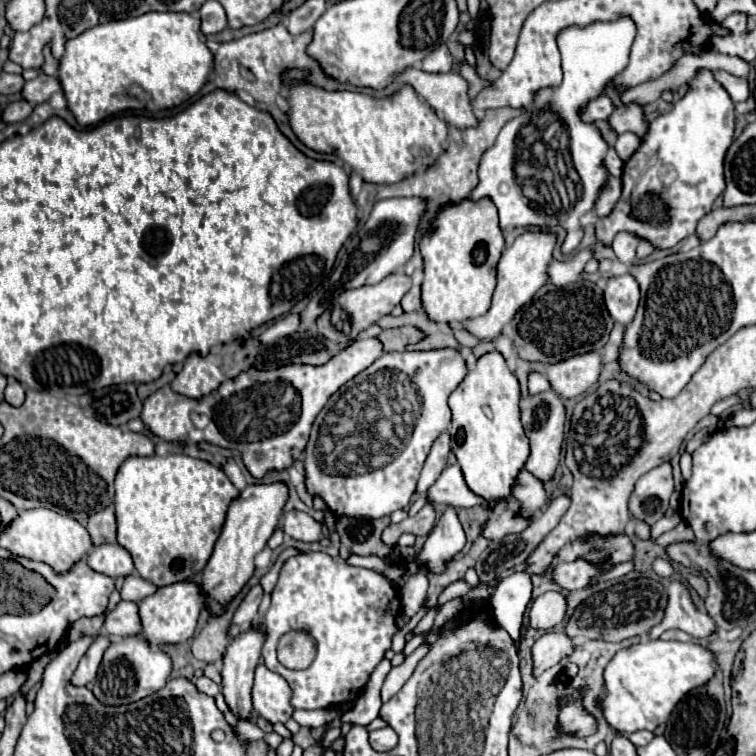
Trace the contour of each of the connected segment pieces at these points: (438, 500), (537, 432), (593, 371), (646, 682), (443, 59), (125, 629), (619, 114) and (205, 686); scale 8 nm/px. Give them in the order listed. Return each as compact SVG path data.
M448 465L440 477L434 481L434 485L430 485L430 489L426 491L426 501L432 503L434 507L438 505L454 505L454 509L458 507L474 507L480 503L480 497L476 497L460 471L460 465Z
M552 389L530 395L528 405L524 405L522 409L522 425L530 439L530 457L524 467L542 481L548 481L560 463L560 449L564 441L564 419L566 419L566 407Z
M582 353L548 365L548 381L552 389L562 397L578 397L596 385L600 375L600 353Z
M642 641L622 649L604 669L604 695L598 701L608 725L630 735L640 729L654 731L668 719L676 703L694 687L704 685L714 675L714 657L696 643L680 641Z
M440 45L438 49L434 49L424 61L422 61L422 69L428 73L448 73L452 69L452 55L448 51L446 45Z
M120 601L110 613L106 613L104 629L110 635L118 635L118 637L136 637L136 635L140 635L138 605L132 603L132 601Z
M620 105L614 109L614 113L606 121L612 127L612 131L618 135L632 131L638 137L644 137L646 129L648 129L648 125L644 123L642 107L638 107L638 105Z
M198 677L198 679L194 681L194 685L198 687L198 691L202 691L202 693L206 693L206 695L210 695L210 697L216 697L216 695L220 693L220 687L218 687L212 679L208 679L208 677Z

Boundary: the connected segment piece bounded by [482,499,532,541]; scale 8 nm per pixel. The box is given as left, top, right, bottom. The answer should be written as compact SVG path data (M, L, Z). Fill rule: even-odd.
M502 499L494 509L492 509L492 515L488 519L488 523L484 525L484 535L488 539L502 539L504 535L510 535L510 533L520 533L522 529L526 529L532 519L530 517L522 517L520 515L522 511L522 505L518 505L518 501L514 499Z

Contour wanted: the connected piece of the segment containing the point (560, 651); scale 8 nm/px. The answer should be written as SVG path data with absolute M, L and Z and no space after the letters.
M546 633L542 635L534 647L532 647L532 661L534 661L534 677L538 677L542 671L550 669L558 661L562 661L566 655L572 653L572 643L564 633Z

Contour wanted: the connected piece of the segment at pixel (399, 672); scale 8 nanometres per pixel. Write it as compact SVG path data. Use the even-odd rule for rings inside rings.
M422 643L412 655L408 655L402 665L392 667L392 671L388 673L388 677L382 685L382 701L388 701L392 695L396 695L400 691L400 687L408 681L408 677L416 669L418 661L422 661L422 657L426 657L426 643Z

